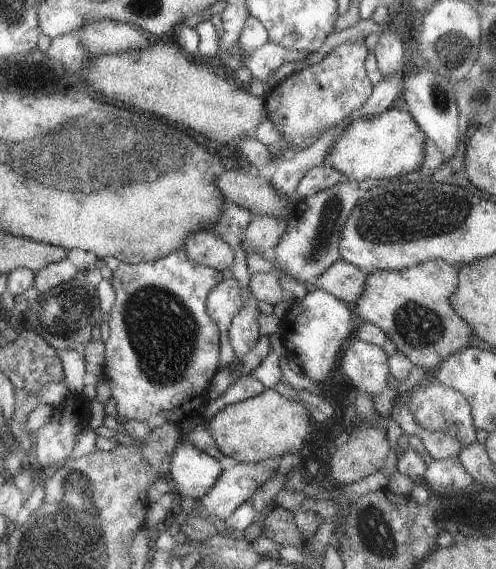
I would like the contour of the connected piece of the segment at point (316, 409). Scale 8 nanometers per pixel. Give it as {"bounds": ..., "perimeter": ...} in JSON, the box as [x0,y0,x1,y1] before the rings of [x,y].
{"bounds":[272,375,335,424],"perimeter":[[[282,375],[272,389],[277,391],[282,397],[303,405],[308,410],[311,419],[319,424],[327,423],[327,421],[333,418],[335,409],[333,409],[334,405],[332,402],[329,403],[329,401],[325,401],[321,395],[315,396],[304,390],[291,388],[286,382],[282,381]]]}

